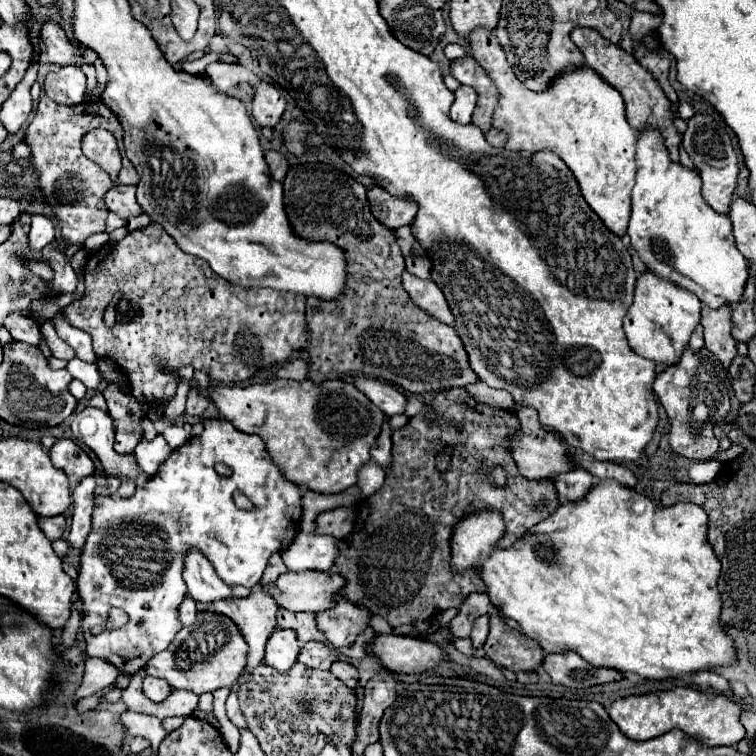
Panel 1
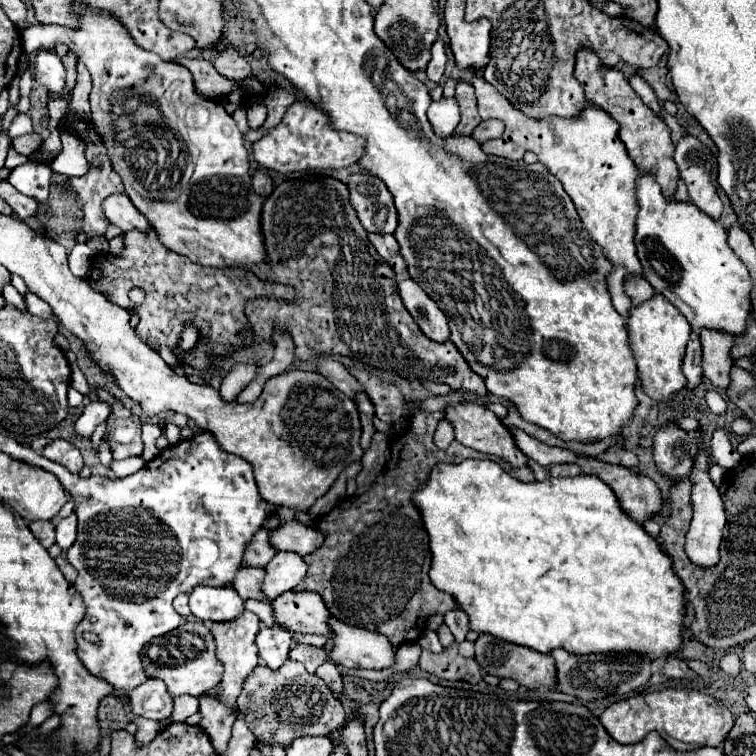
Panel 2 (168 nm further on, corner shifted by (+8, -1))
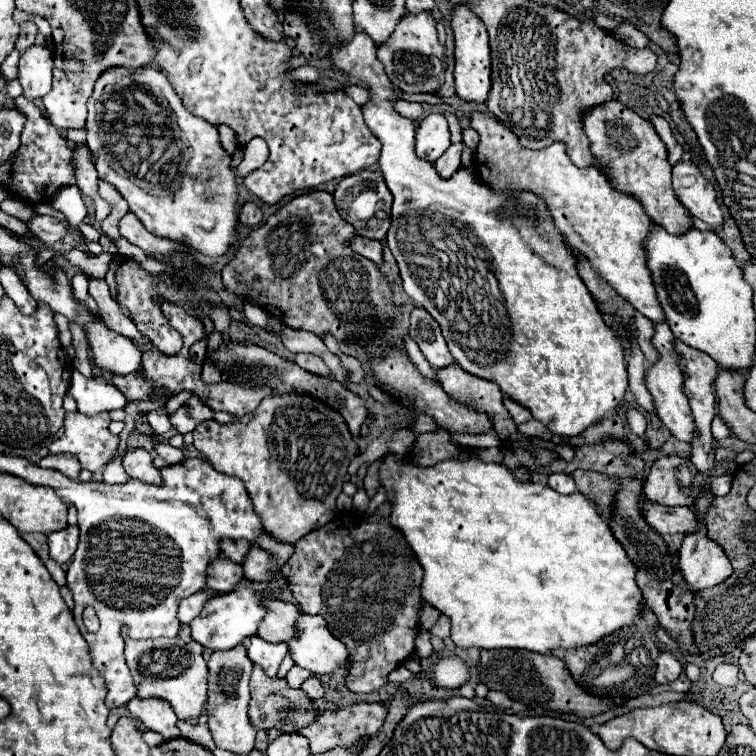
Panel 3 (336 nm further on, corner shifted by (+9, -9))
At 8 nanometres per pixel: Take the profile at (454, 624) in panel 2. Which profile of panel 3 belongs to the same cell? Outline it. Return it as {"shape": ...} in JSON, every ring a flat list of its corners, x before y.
{"shape":[[442,616,438,620,438,624,432,628,432,634,438,636,438,638,442,638,442,640,450,638,450,620,448,620,448,616]]}

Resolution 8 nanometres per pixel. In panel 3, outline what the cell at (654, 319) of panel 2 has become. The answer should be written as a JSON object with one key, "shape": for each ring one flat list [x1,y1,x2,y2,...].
{"shape":[[662,320,658,324,654,324,654,336,652,336,652,346,658,352,658,360,652,364,652,368,646,372,646,388,654,398,654,410,656,416,662,420,662,424,682,442,690,442,692,438,692,412,688,406,688,398,682,392,682,372,680,372,680,356,676,356,674,352,674,336,672,330,668,328,668,322]]}

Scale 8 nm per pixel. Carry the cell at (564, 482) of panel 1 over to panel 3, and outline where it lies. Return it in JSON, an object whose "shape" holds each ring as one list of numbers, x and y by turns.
{"shape":[[550,474,548,476,548,486,554,488,556,492,560,494,572,494,576,492,576,486,574,486,574,480,568,476,568,474]]}

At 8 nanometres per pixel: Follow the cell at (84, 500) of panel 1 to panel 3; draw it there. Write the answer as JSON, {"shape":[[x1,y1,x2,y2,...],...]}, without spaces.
{"shape":[[66,526,58,532,52,532,48,536,48,544,50,544,50,558,54,558,58,564,68,562,78,546,78,528]]}

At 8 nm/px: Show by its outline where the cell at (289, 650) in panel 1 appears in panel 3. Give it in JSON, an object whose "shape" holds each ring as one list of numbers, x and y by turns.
{"shape":[[252,636,248,640,248,658,258,664,270,678,276,676,280,662,284,660,284,656,288,654,288,644,280,642,280,644,272,644,266,640,260,640,260,636]]}

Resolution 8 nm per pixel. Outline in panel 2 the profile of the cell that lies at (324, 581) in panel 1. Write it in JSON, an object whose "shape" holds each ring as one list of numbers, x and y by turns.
{"shape":[[243,566,239,568,237,576,233,578,231,586,233,590,243,598,255,598,261,602,267,602,265,596,261,596,261,576,263,576,263,568,251,568,251,566]]}

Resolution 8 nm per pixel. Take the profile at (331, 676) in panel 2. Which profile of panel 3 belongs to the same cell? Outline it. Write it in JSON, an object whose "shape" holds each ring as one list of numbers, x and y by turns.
{"shape":[[310,676,310,678,302,684,302,690,306,690,306,694,308,694,312,700,324,698,324,686,322,686,322,682,320,682,316,676]]}

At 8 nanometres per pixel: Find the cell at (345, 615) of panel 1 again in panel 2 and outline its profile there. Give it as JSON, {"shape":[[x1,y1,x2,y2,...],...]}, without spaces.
{"shape":[[285,592,277,600,273,600,271,606,273,606,273,620,279,626,287,628,289,632,319,634,319,636,329,634,329,626,325,624,325,620,329,618,329,610,325,608,325,604,317,592]]}

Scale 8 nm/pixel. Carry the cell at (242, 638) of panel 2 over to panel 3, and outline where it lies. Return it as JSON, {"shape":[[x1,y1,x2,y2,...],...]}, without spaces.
{"shape":[[238,644,236,648,228,652,214,652,208,660,208,726,212,732,212,738,218,748,232,750,236,754,248,754,254,748,254,736,256,730,250,726,248,720,248,702,250,702,250,674,252,674,252,660,246,656,246,646]]}

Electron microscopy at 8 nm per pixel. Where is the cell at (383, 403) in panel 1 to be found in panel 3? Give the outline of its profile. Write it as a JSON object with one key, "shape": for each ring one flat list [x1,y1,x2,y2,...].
{"shape":[[296,354,296,364,302,368,302,370,308,370,316,376,322,376,322,378,330,378,330,372,328,372,328,366,314,354]]}

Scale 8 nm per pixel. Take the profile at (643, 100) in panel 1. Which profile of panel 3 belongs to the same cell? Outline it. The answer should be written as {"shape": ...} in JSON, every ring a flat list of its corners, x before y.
{"shape":[[614,98,582,112,582,124,592,144,596,164,604,166,610,172,618,190,634,194,642,202,652,222,664,226,670,234,682,234,692,226,688,210,684,208,684,204,680,204,680,200,676,200,670,184,672,164,668,162,666,146,648,120]]}

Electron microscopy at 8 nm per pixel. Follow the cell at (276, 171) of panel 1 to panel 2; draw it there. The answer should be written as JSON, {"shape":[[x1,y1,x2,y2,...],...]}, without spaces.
{"shape":[[257,170,253,174,253,190,255,194,259,194,261,198,267,198,269,192,273,192,273,180,263,172,263,170]]}

